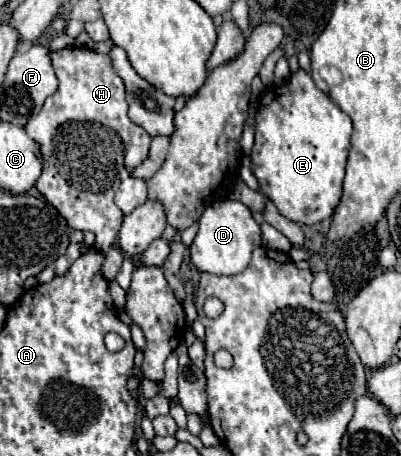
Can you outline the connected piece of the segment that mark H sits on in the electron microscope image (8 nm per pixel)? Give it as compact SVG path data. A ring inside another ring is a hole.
M70 46L50 56L60 80L58 90L44 102L40 114L26 124L26 132L40 146L44 162L36 190L62 214L70 228L94 232L94 246L106 254L124 218L114 204L114 192L132 172L126 158L148 158L150 136L128 118L126 86L114 72L108 54ZM132 150L138 150L138 154Z

